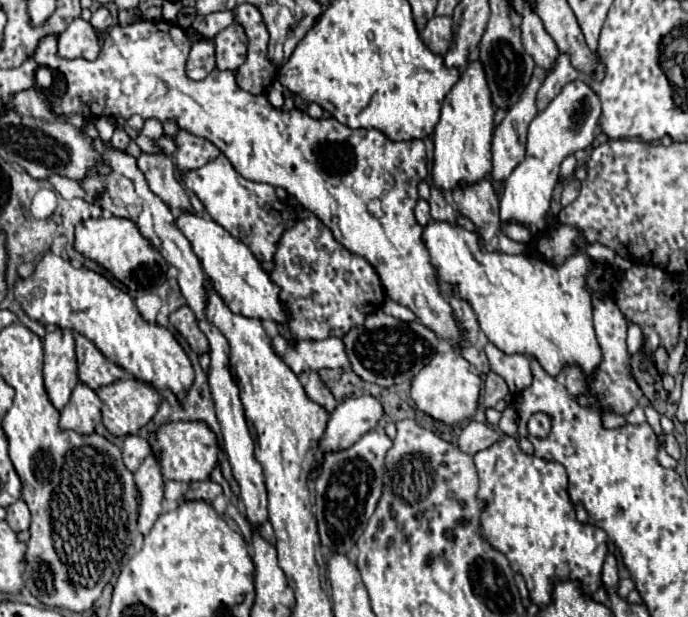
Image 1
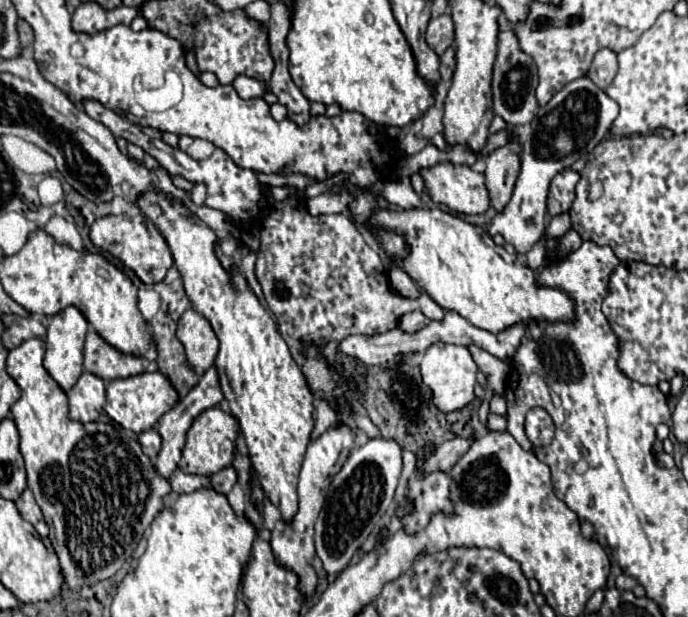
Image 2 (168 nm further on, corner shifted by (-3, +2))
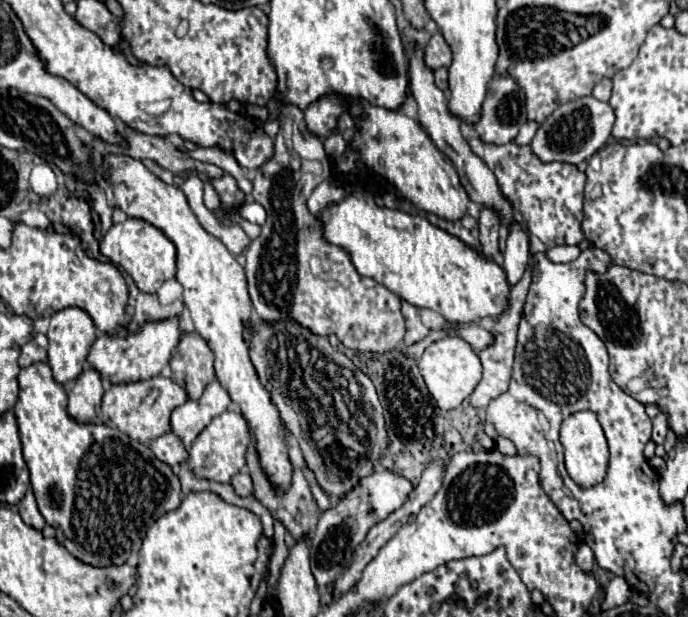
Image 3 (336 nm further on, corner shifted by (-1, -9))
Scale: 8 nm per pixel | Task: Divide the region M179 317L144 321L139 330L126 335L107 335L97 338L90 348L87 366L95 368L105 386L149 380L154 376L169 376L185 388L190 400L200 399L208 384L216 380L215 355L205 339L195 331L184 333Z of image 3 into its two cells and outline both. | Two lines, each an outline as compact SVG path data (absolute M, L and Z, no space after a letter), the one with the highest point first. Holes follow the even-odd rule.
M174 316L157 321L144 321L140 324L139 330L132 334L104 334L91 346L87 366L99 372L105 386L149 380L154 376L167 374L172 354L184 336L179 320L178 316Z
M189 331L172 354L168 374L187 390L190 400L200 399L205 387L216 380L214 358L205 339Z

